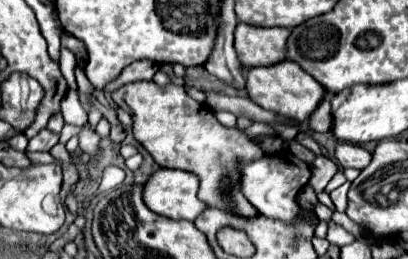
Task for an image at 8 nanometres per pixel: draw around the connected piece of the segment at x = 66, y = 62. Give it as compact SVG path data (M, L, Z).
M62 48L62 56L60 56L60 70L68 82L68 88L71 90L77 90L76 76L74 76L74 70L76 70L78 62L76 62L76 56L72 54L70 48Z

